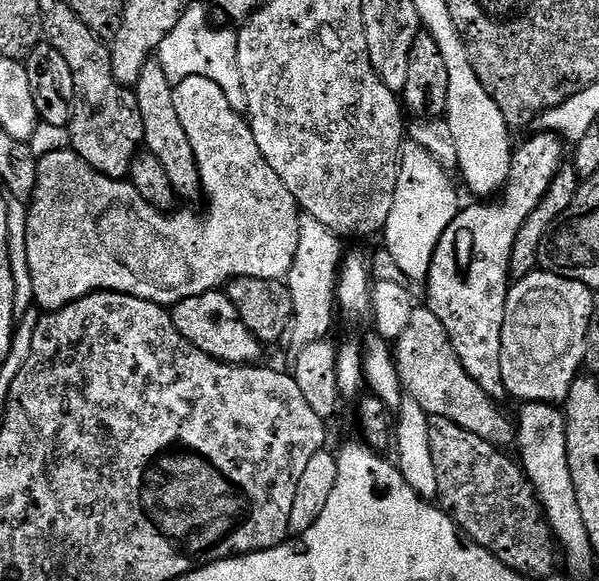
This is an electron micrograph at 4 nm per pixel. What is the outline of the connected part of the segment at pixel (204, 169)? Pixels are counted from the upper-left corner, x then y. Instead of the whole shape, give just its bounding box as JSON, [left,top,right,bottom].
[27,98,294,312]

